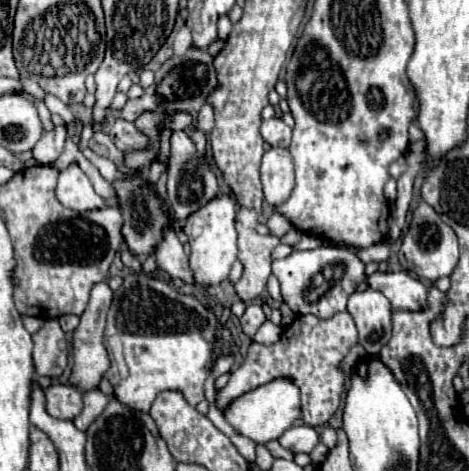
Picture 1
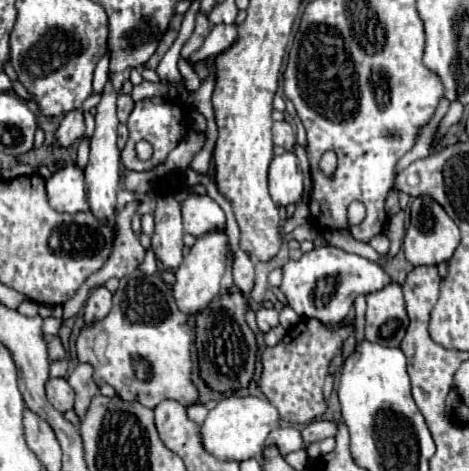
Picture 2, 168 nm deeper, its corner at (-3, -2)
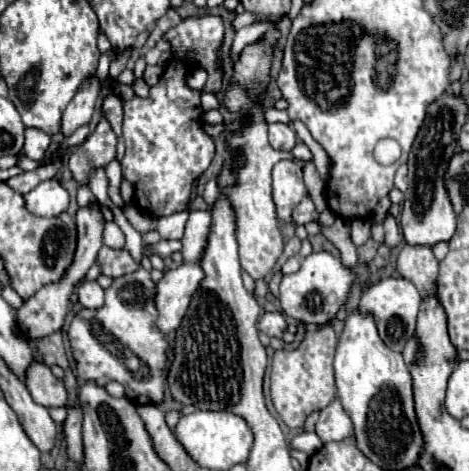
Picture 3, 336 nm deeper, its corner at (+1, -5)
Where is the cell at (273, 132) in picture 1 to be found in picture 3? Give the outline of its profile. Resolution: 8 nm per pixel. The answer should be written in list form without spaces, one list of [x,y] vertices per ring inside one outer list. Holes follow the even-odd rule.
[[[269,124],[269,144],[275,150],[291,150],[295,142],[295,130],[289,124]]]

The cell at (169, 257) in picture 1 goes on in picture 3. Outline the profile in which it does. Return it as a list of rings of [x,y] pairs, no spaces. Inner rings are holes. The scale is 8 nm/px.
[[[187,210],[183,212],[173,212],[169,216],[161,216],[157,220],[157,232],[161,236],[161,240],[181,240],[183,236],[183,228],[187,222]]]

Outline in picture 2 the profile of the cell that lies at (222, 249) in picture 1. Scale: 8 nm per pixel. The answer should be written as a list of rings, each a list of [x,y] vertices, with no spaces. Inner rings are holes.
[[[207,233],[195,241],[189,255],[183,259],[183,263],[175,269],[175,283],[171,287],[171,293],[175,297],[175,303],[181,313],[191,315],[197,313],[219,295],[221,289],[221,277],[225,273],[225,253],[227,253],[227,235],[225,233]]]

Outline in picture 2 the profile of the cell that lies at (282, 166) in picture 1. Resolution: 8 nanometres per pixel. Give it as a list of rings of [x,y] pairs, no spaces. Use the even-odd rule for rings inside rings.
[[[293,151],[277,155],[269,167],[269,193],[277,205],[291,205],[303,195],[303,171]]]

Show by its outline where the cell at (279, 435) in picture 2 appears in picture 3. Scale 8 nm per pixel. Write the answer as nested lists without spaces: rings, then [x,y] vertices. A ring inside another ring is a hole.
[[[299,432],[293,440],[291,440],[291,450],[301,450],[307,454],[317,452],[323,446],[323,442],[319,440],[319,436],[315,432]]]

